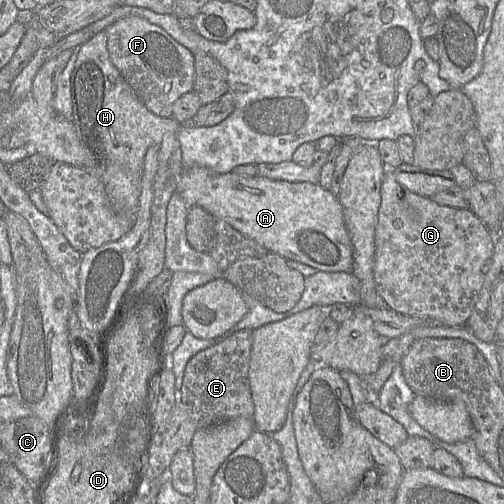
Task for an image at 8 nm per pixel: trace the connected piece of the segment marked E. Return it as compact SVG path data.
M253 330L238 331L224 341L202 350L187 363L181 386L182 404L197 423L197 429L244 417L253 419L249 366Z

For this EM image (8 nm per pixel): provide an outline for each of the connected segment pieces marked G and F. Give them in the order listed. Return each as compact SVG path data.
M387 168L375 229L374 280L386 307L435 324L464 326L490 267L495 237L468 208L437 204L400 185Z
M129 16L109 25L105 32L108 37L109 57L124 80L134 90L138 98L153 114L162 118L172 118L173 104L182 95L194 91L195 58L185 47L176 42L161 27L144 18Z

